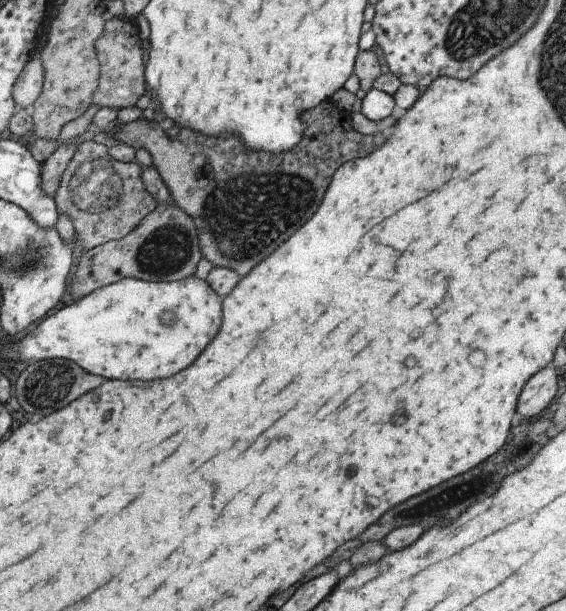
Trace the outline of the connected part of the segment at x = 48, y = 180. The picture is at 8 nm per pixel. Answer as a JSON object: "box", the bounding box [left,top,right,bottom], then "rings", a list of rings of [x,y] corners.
{"box":[40,143,77,199],"rings":[[[59,143],[55,152],[51,153],[50,156],[40,164],[40,187],[42,193],[50,199],[53,198],[60,185],[60,178],[76,146],[77,144],[65,147],[64,144]]]}

